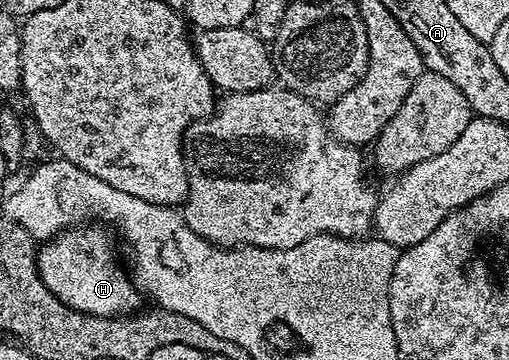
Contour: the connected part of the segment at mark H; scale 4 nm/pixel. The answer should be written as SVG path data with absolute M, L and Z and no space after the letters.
M74 227L60 231L38 250L39 274L45 287L73 311L94 317L125 317L140 308L141 289L119 266L111 237L103 229Z

